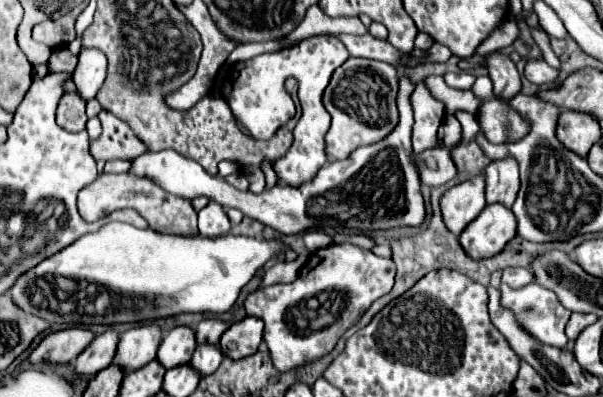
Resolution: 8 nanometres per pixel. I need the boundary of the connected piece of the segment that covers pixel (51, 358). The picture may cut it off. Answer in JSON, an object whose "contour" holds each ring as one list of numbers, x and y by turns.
{"contour":[[83,328,59,330,45,336,39,346,31,352,31,364,47,362,47,364,73,364,75,358,83,352,83,348,93,340,93,332]]}

